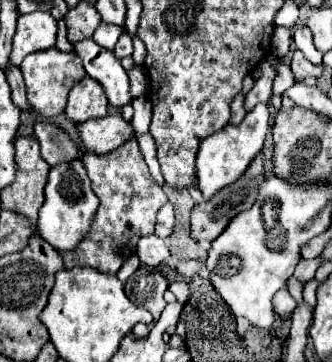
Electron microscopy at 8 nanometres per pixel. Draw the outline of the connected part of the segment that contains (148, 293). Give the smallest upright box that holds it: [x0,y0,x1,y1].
[124,266,168,322]

